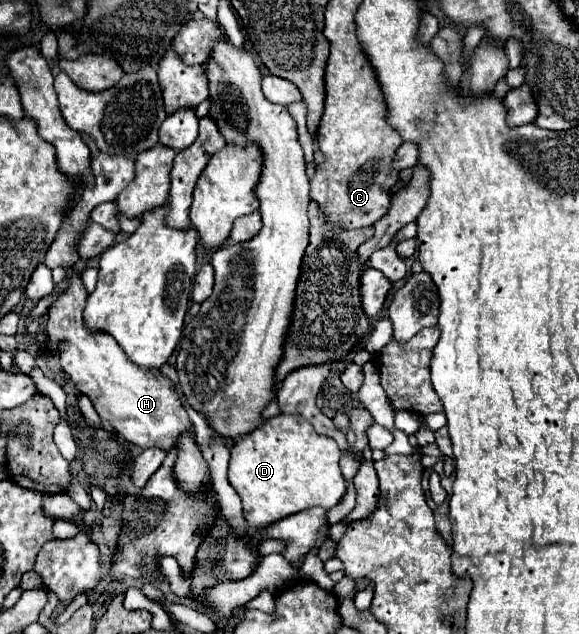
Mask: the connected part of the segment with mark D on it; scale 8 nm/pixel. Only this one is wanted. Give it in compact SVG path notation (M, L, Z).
M280 413L234 443L230 449L228 481L242 499L248 525L252 529L264 529L304 509L332 509L346 493L338 461L340 449L332 437L318 435L300 415Z

